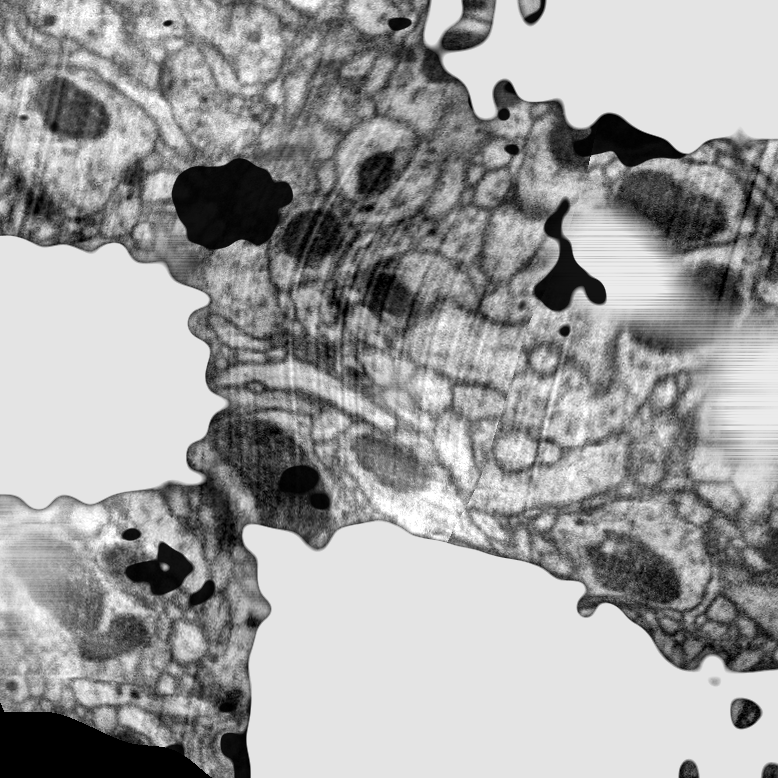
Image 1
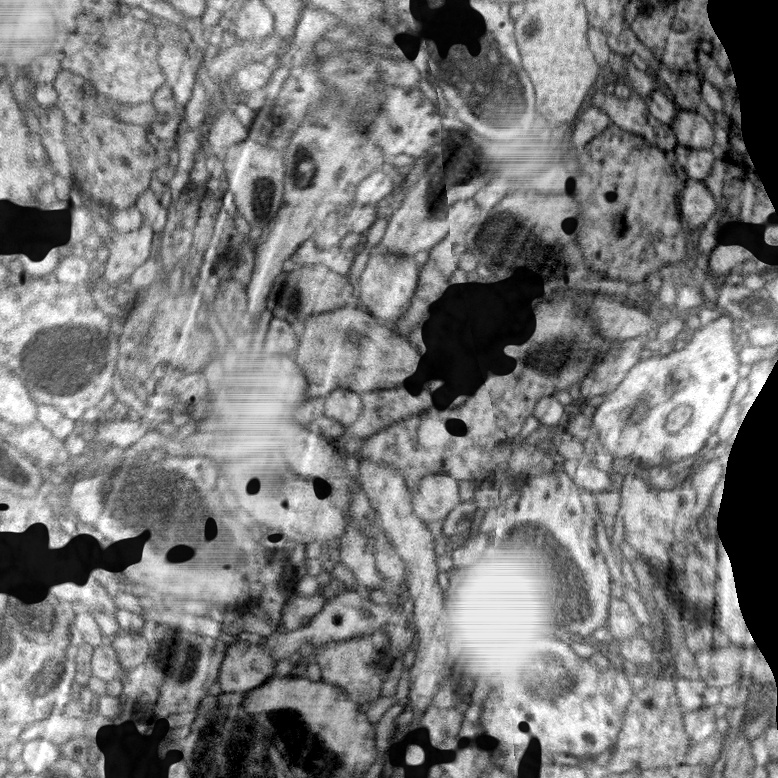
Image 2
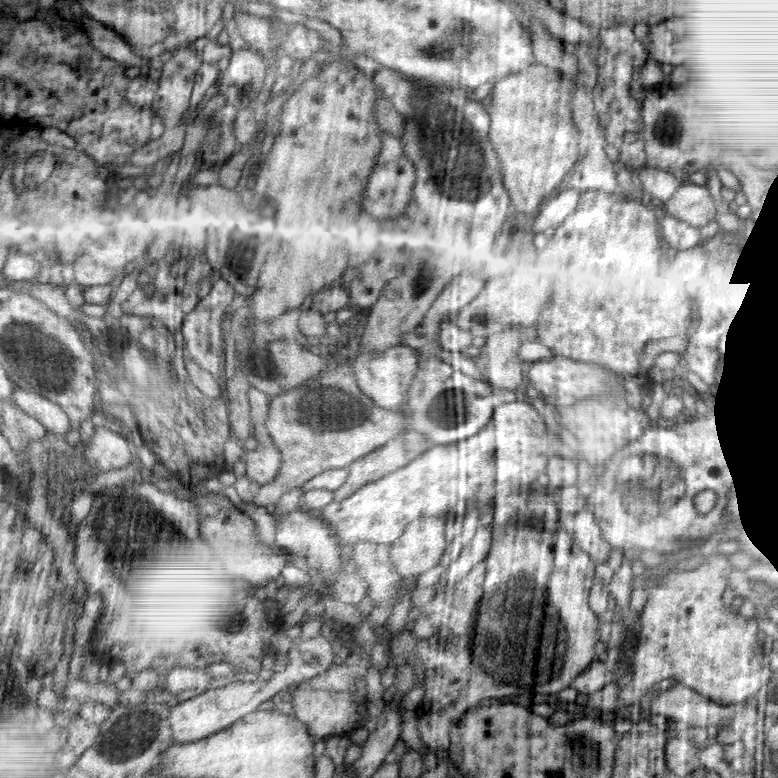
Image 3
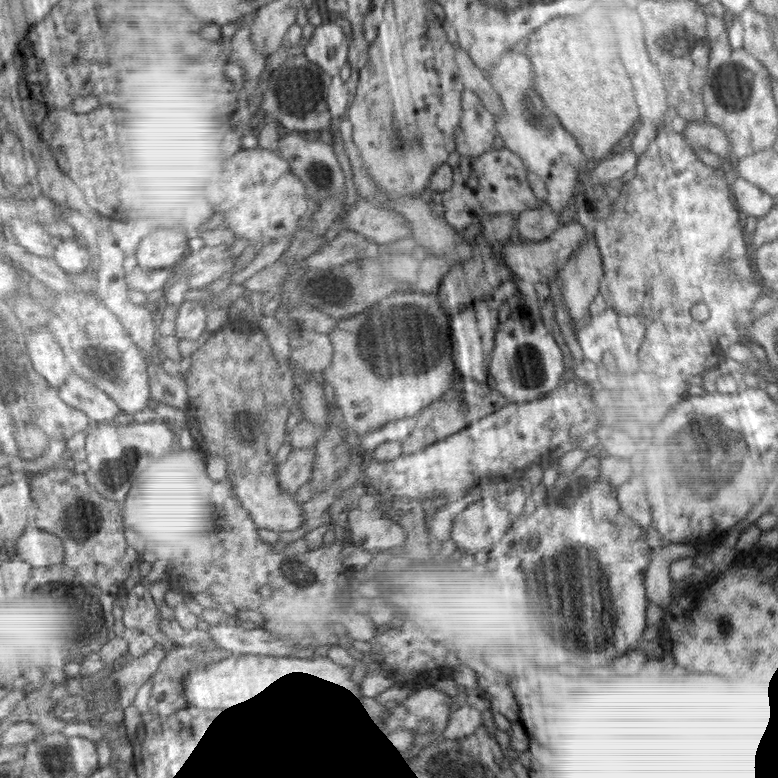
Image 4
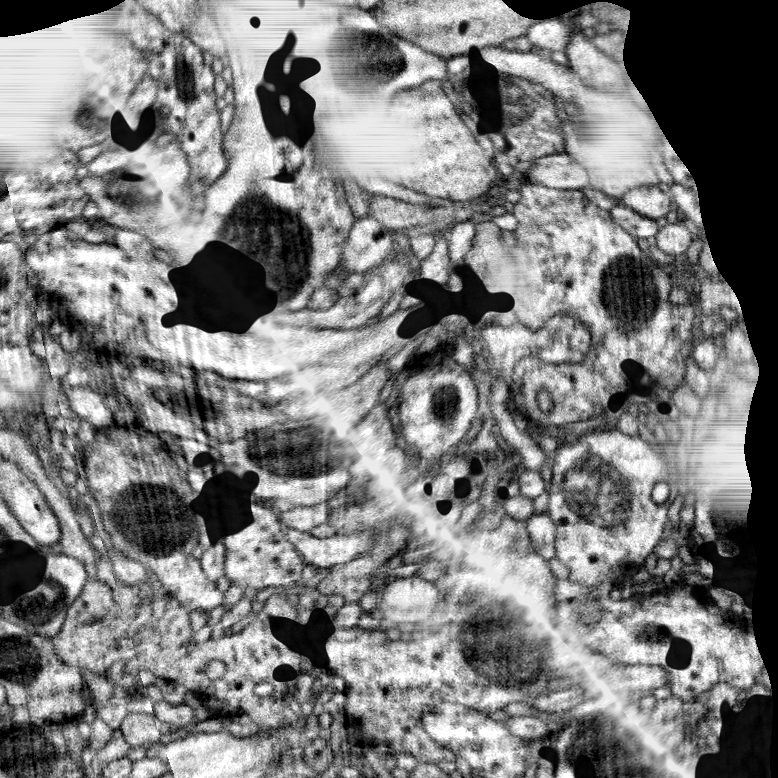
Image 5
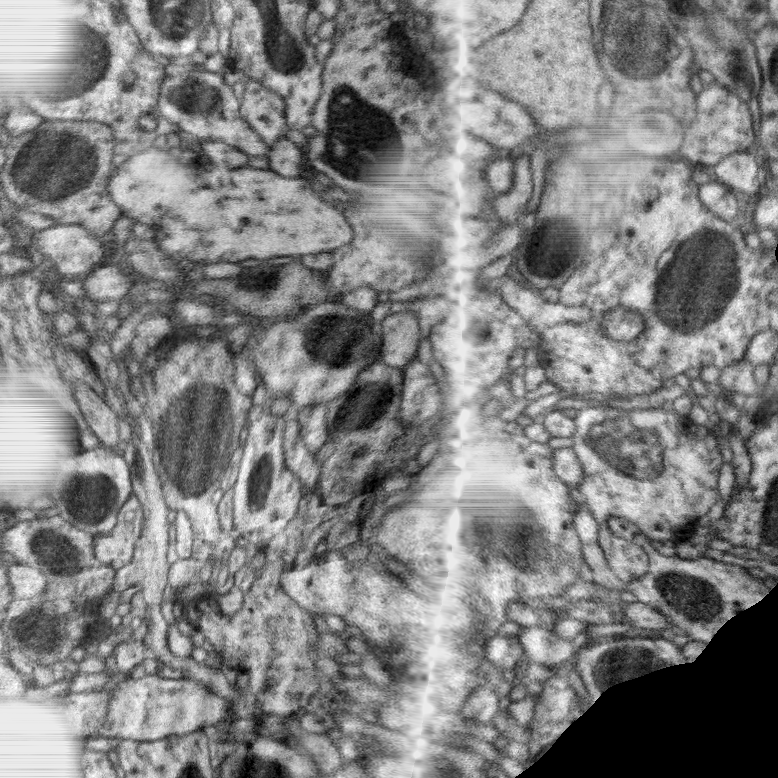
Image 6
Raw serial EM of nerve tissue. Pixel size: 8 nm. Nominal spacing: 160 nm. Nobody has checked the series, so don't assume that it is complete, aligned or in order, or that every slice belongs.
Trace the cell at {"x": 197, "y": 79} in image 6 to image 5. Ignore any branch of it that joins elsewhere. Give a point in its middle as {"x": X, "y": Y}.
{"x": 132, "y": 193}

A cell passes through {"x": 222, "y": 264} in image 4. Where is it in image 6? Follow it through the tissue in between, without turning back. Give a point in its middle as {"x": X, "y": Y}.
{"x": 106, "y": 283}

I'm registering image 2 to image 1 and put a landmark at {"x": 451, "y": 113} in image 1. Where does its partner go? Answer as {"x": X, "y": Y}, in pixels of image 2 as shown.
{"x": 317, "y": 155}

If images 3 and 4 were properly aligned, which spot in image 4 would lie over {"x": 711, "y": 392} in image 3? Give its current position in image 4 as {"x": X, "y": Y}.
{"x": 771, "y": 362}

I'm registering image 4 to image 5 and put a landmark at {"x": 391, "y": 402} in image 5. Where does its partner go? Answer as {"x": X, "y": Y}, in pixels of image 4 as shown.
{"x": 489, "y": 325}

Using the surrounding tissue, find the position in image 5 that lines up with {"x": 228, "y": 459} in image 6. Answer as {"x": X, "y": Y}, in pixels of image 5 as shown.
{"x": 200, "y": 532}

